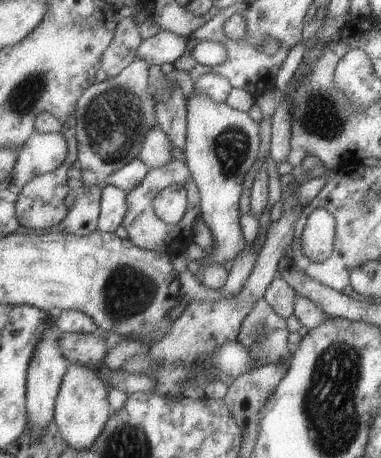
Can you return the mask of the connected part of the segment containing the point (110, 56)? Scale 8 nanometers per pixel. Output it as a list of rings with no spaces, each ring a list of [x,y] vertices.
[[[125,17],[117,24],[115,38],[101,59],[101,66],[108,78],[117,76],[135,60],[137,47],[142,41],[138,26],[133,17]]]

